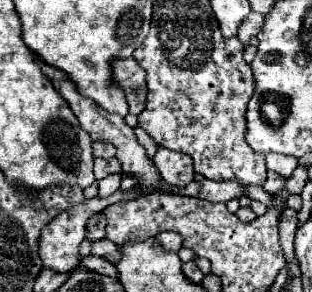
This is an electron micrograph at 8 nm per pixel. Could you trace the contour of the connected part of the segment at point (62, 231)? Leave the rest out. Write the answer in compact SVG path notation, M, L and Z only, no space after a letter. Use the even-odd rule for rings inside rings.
M133 188L127 190L127 192L117 190L117 192L111 194L109 198L99 198L99 196L95 196L95 198L91 198L89 202L83 202L83 206L75 206L75 208L71 208L71 210L67 210L67 212L59 214L59 218L55 218L55 222L51 222L51 224L47 224L47 226L43 228L43 234L41 234L41 238L39 238L39 242L41 242L41 244L39 244L39 256L41 256L41 260L43 260L43 266L49 268L49 270L55 270L55 272L61 272L61 274L71 272L71 270L79 264L79 260L81 260L79 244L85 240L85 224L87 224L89 216L93 214L93 210L105 210L105 208L111 206L113 202L131 198L131 194L133 194Z

